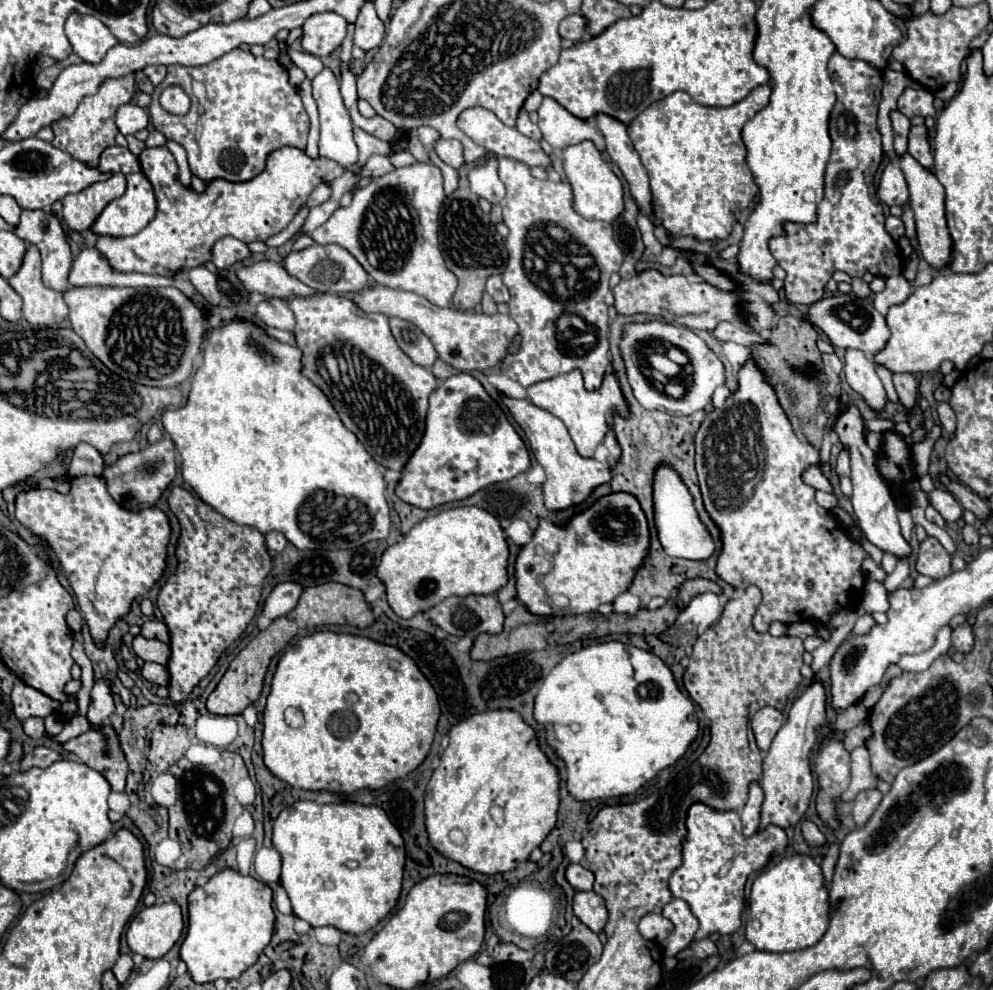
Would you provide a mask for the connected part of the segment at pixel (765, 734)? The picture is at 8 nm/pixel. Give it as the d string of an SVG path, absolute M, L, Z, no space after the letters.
M763 707L759 709L753 719L751 719L751 729L755 733L755 739L757 739L757 745L763 753L769 751L771 747L771 741L773 737L777 735L777 731L781 729L785 717L781 711L773 709L773 707Z

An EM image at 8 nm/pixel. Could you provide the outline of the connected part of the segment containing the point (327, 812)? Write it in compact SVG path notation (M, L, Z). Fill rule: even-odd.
M301 800L283 809L273 823L273 845L281 853L281 885L285 887L293 913L311 923L311 927L333 925L339 931L357 935L375 927L397 905L405 869L405 843L399 829L389 821L387 813L377 805L331 803L319 805ZM353 859L359 865L349 869L345 863Z

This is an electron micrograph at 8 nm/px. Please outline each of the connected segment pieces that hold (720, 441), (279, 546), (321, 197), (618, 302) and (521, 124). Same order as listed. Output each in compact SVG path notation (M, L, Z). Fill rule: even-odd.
M751 357L739 369L739 391L731 395L721 409L713 409L703 419L695 437L695 447L695 469L703 503L711 521L719 527L723 543L715 571L735 589L747 589L749 585L761 589L763 601L753 617L753 629L757 633L767 633L773 621L793 625L797 621L815 619L817 623L827 625L833 613L841 609L855 609L859 605L865 585L861 565L869 555L859 545L859 541L845 533L843 523L831 511L817 505L815 489L801 479L807 467L821 461L819 451L795 435L785 411L779 405L775 389L767 383L765 373ZM759 435L763 447L761 477ZM807 581L813 581L813 589L807 589Z
M273 531L273 533L267 533L265 539L267 539L269 551L283 551L285 545L287 545L287 539L285 539L283 533L275 533L275 531Z
M321 183L321 185L319 185L319 187L309 195L307 207L309 207L309 209L311 209L311 207L317 207L317 205L321 205L321 203L329 201L329 197L331 197L331 185Z
M645 269L641 273L635 273L629 279L621 279L619 285L613 289L613 295L615 295L613 307L619 315L647 313L647 315L663 317L669 323L679 323L679 325L685 325L691 329L713 331L721 321L733 321L733 323L747 323L751 329L759 331L759 329L771 327L771 321L773 321L773 311L771 311L769 303L765 303L759 297L747 299L747 309L751 315L747 319L743 319L737 309L741 297L737 297L735 293L719 291L705 281L691 283L683 275L663 275L657 269Z
M525 109L519 113L517 129L519 129L523 135L527 135L527 137L531 137L531 139L535 139L535 141L541 141L541 131L539 131L539 127L537 127L535 123L531 123L531 121L529 121L529 115L527 115L527 111L525 111Z

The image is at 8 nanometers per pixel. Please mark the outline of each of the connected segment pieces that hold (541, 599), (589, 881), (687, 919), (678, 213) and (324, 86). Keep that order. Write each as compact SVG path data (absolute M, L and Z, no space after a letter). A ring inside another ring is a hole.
M623 491L603 495L601 499L593 501L591 507L575 513L565 525L555 525L549 519L539 521L533 539L521 547L519 557L515 561L517 599L535 615L551 615L553 609L557 609L551 601L553 595L565 595L569 599L569 605L565 609L571 609L571 613L597 611L599 605L613 603L613 599L617 599L621 593L629 589L635 571L643 567L647 555L649 555L649 525L637 497Z
M569 865L565 871L565 877L577 891L591 891L595 883L595 875L581 865Z
M673 899L667 903L663 915L675 925L673 933L667 937L667 941L663 941L663 955L675 957L681 949L685 949L685 945L689 945L689 941L693 941L699 929L699 921L683 899Z
M761 85L743 101L717 109L695 103L685 91L675 91L649 105L631 121L627 131L651 179L655 217L669 233L693 235L707 241L729 237L741 211L759 193L747 165L741 129L769 103L769 95L771 85Z
M323 67L323 71L317 77L313 77L311 87L313 87L313 99L319 105L319 117L321 117L319 155L329 157L329 159L341 163L343 167L351 167L353 163L357 163L357 145L353 141L353 127L351 127L349 111L345 109L343 99L339 95L339 81L329 67Z

